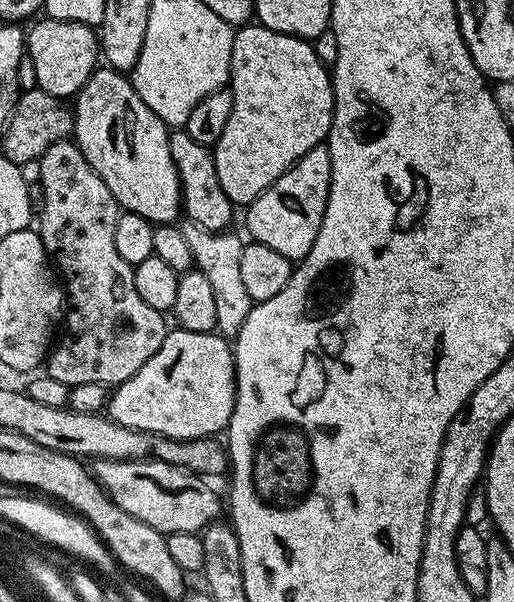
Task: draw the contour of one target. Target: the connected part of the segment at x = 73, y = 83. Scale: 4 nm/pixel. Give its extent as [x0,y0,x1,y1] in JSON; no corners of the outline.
[26,16,101,99]

